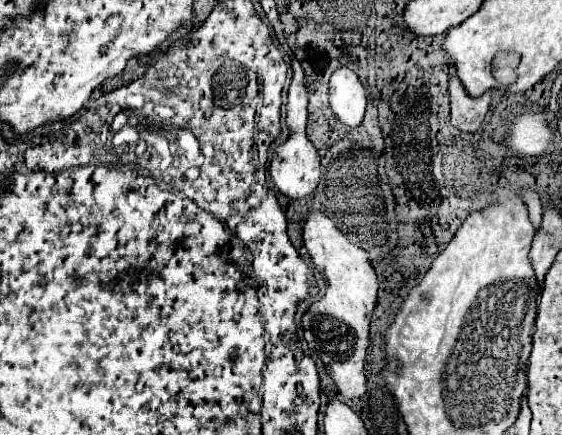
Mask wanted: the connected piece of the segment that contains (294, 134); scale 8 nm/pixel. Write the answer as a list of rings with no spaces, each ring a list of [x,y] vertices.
[[[292,67],[294,77],[288,89],[288,103],[286,103],[286,125],[288,125],[288,139],[276,147],[274,159],[270,163],[270,177],[276,185],[276,189],[286,195],[288,199],[304,199],[308,197],[320,181],[320,155],[312,141],[306,135],[306,105],[308,105],[308,95],[306,95],[306,85],[304,85],[304,73],[302,67]]]

